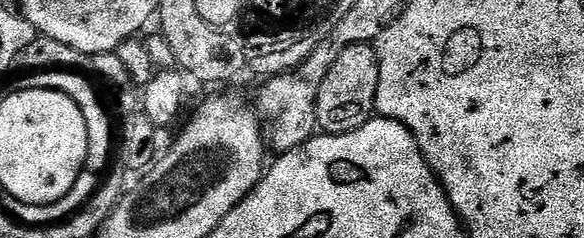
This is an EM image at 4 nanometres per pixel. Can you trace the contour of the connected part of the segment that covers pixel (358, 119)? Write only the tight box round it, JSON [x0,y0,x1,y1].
[316,43,380,135]

